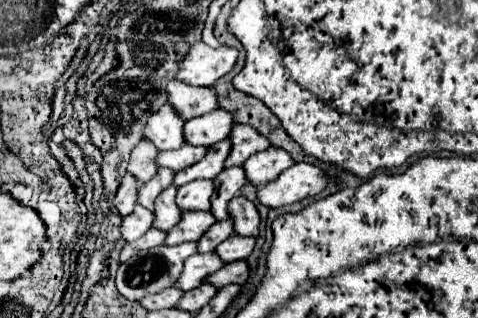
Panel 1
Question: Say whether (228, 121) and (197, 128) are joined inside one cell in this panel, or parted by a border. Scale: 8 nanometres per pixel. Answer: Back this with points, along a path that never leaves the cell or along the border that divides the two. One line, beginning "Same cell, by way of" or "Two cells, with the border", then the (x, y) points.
Same cell, by way of (212, 124)

